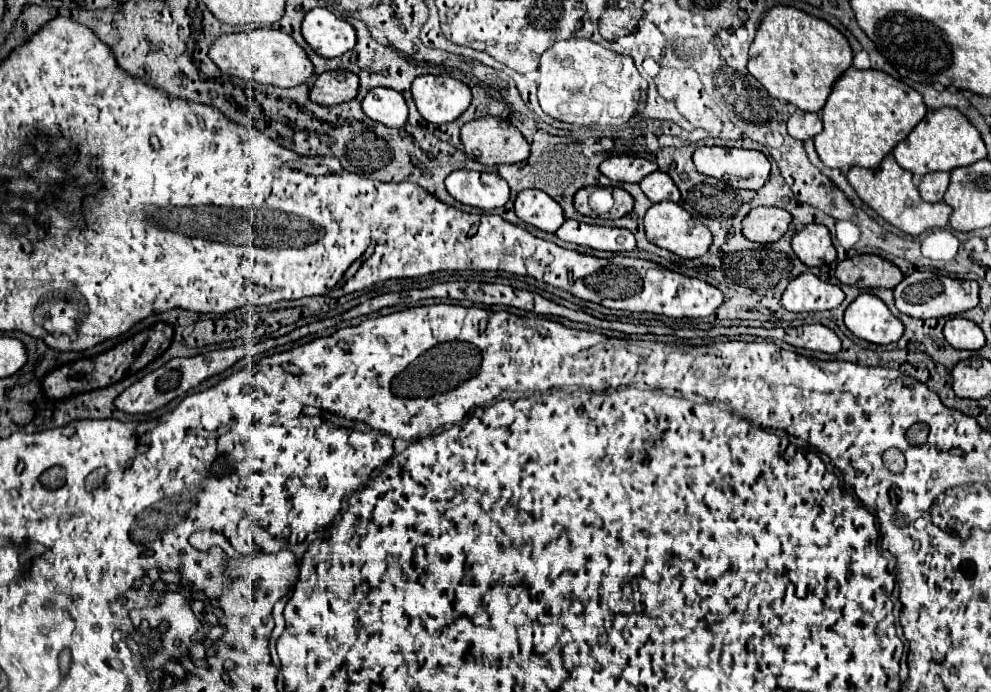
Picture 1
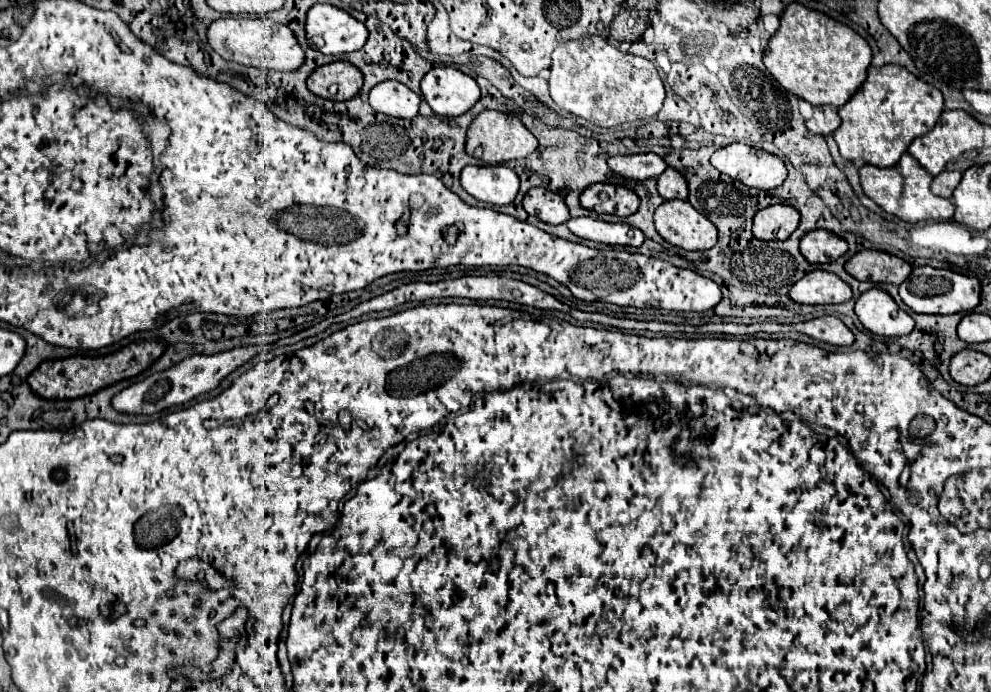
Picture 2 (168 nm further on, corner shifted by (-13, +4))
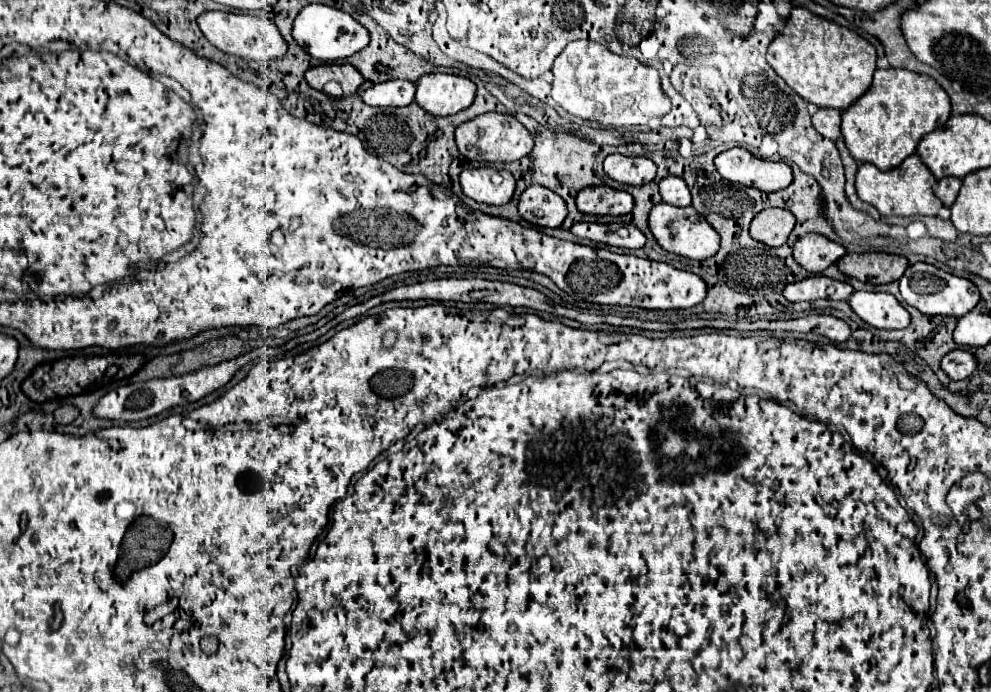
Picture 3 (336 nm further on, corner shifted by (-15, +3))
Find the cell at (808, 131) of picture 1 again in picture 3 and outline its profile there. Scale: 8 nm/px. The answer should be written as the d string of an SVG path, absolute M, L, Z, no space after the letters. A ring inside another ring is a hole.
M819 108L815 114L813 114L813 128L829 138L829 140L837 140L841 136L839 132L839 126L841 126L841 110L835 110L835 108Z

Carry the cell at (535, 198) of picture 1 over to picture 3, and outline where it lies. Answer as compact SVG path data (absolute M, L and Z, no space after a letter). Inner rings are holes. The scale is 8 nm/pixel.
M533 184L519 198L519 214L537 226L557 228L563 224L567 208L561 196L549 188Z

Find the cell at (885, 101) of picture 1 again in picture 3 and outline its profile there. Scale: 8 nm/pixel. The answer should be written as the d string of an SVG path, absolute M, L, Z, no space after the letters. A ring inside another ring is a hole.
M903 68L875 70L871 88L843 110L841 134L857 162L875 164L879 170L891 170L915 152L917 142L927 132L945 126L949 114L949 96L931 76L921 76Z

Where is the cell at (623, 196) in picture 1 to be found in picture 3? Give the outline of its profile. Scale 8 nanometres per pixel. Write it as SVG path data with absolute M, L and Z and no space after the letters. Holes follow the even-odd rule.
M589 186L577 194L577 208L595 216L623 216L633 210L633 196L609 186Z

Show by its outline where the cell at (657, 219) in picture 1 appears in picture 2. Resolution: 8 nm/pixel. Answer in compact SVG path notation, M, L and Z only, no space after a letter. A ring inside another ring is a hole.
M671 199L655 209L655 229L671 245L685 251L705 251L717 243L715 225L689 201Z

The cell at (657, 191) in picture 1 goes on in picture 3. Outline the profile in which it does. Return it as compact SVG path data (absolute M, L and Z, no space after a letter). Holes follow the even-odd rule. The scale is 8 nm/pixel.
M667 176L659 182L659 194L663 202L671 206L689 206L691 204L691 192L683 178L679 176Z

